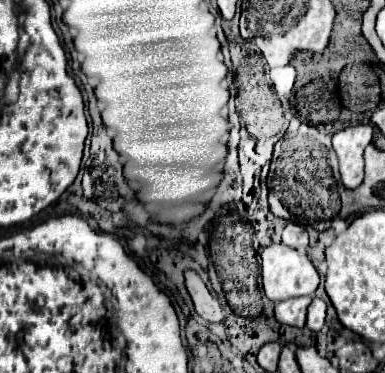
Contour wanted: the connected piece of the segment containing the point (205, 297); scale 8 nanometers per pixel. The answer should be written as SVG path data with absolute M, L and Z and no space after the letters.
M185 270L185 286L193 298L197 314L209 322L221 322L221 318L223 318L221 306L219 306L217 298L213 298L213 294L207 290L205 282L199 278L199 274L195 270Z

